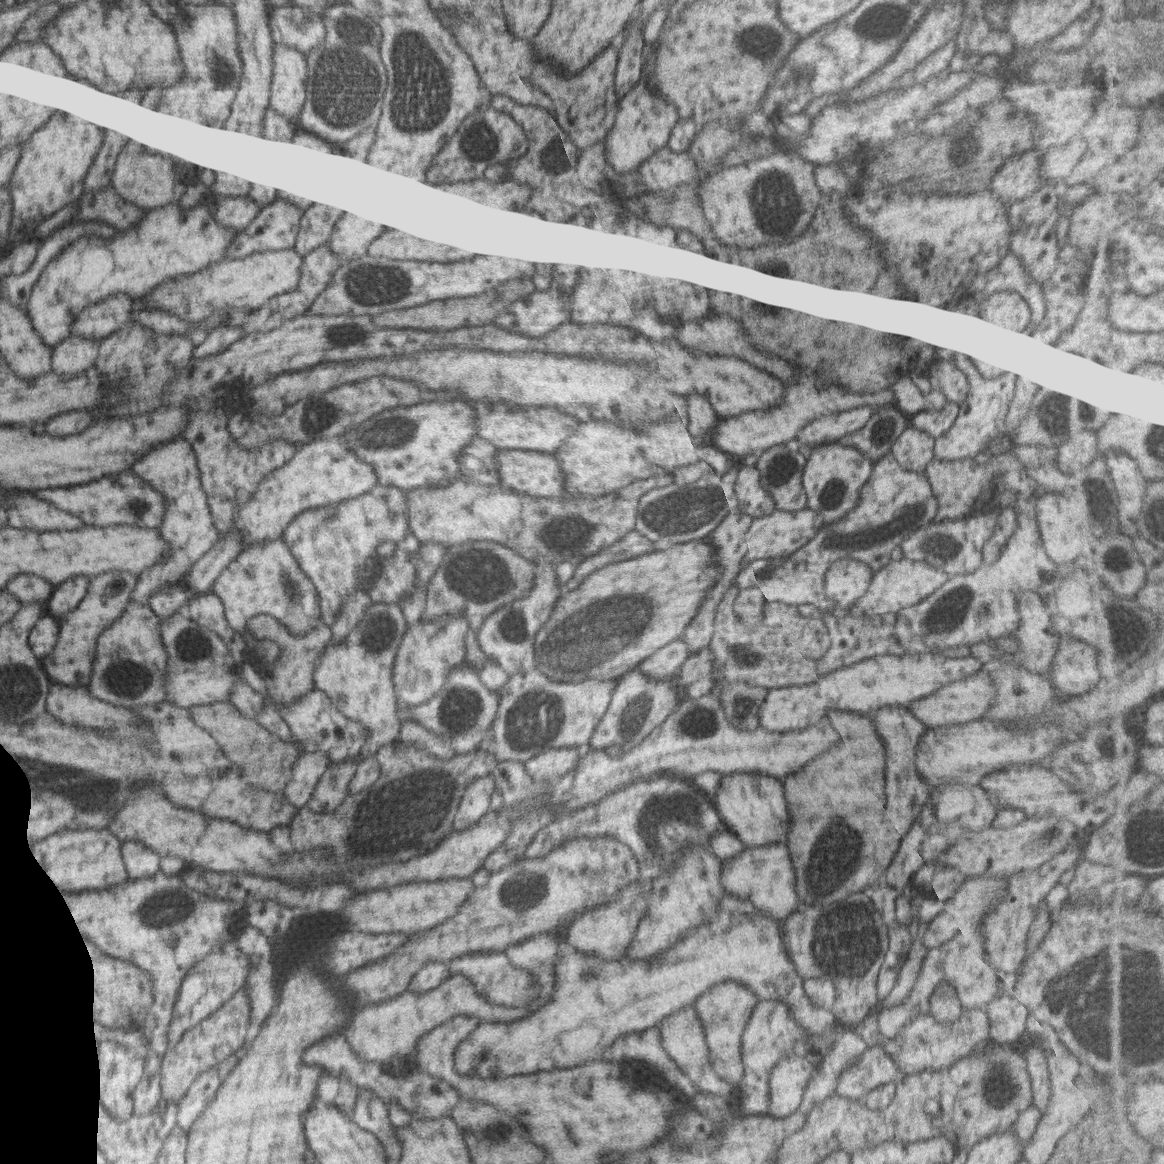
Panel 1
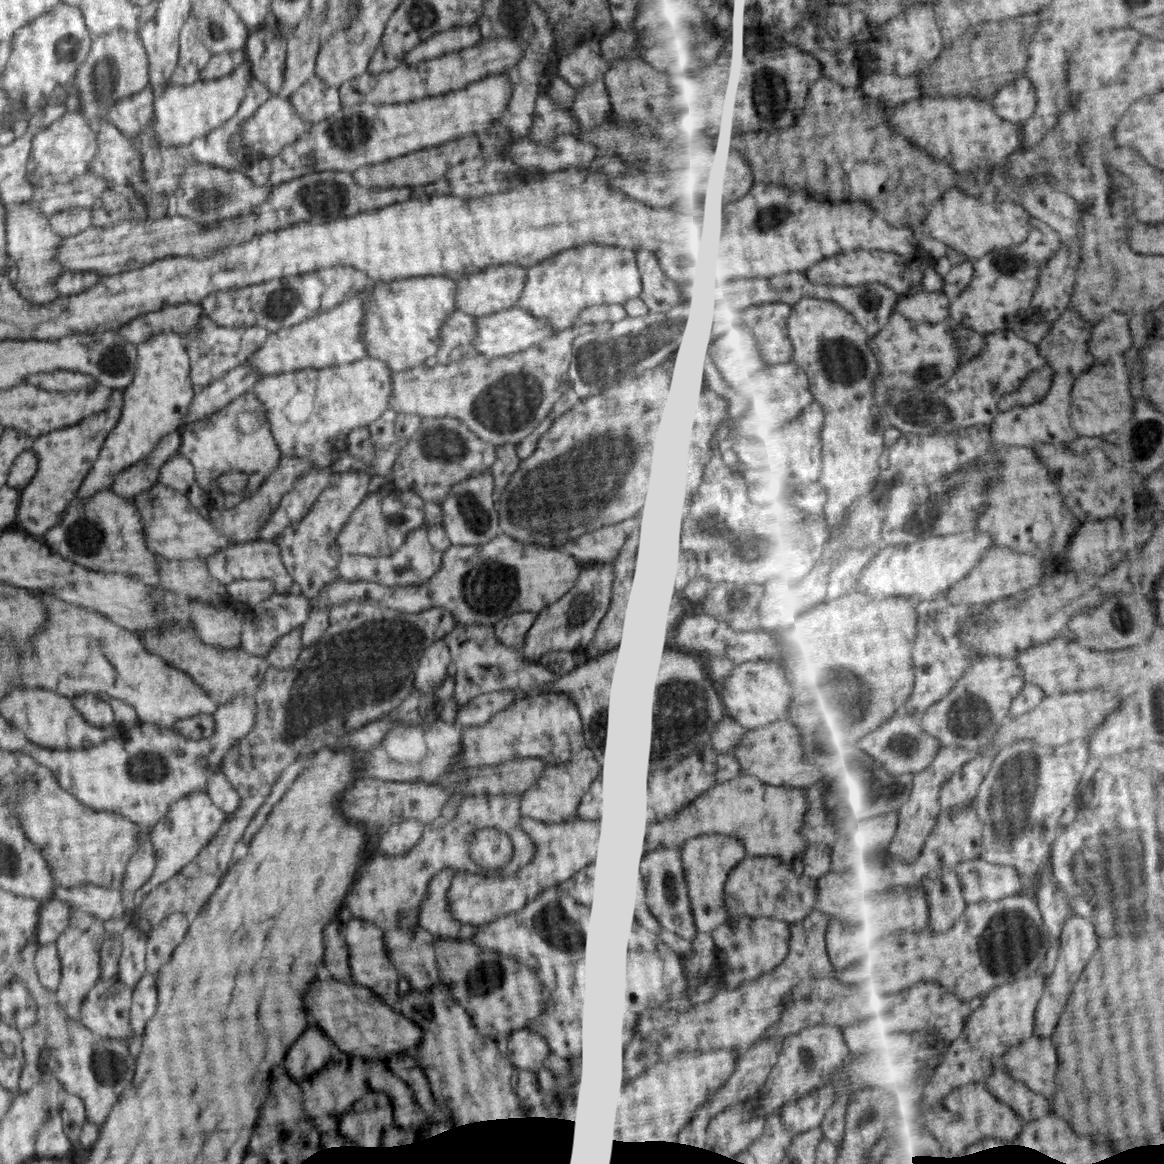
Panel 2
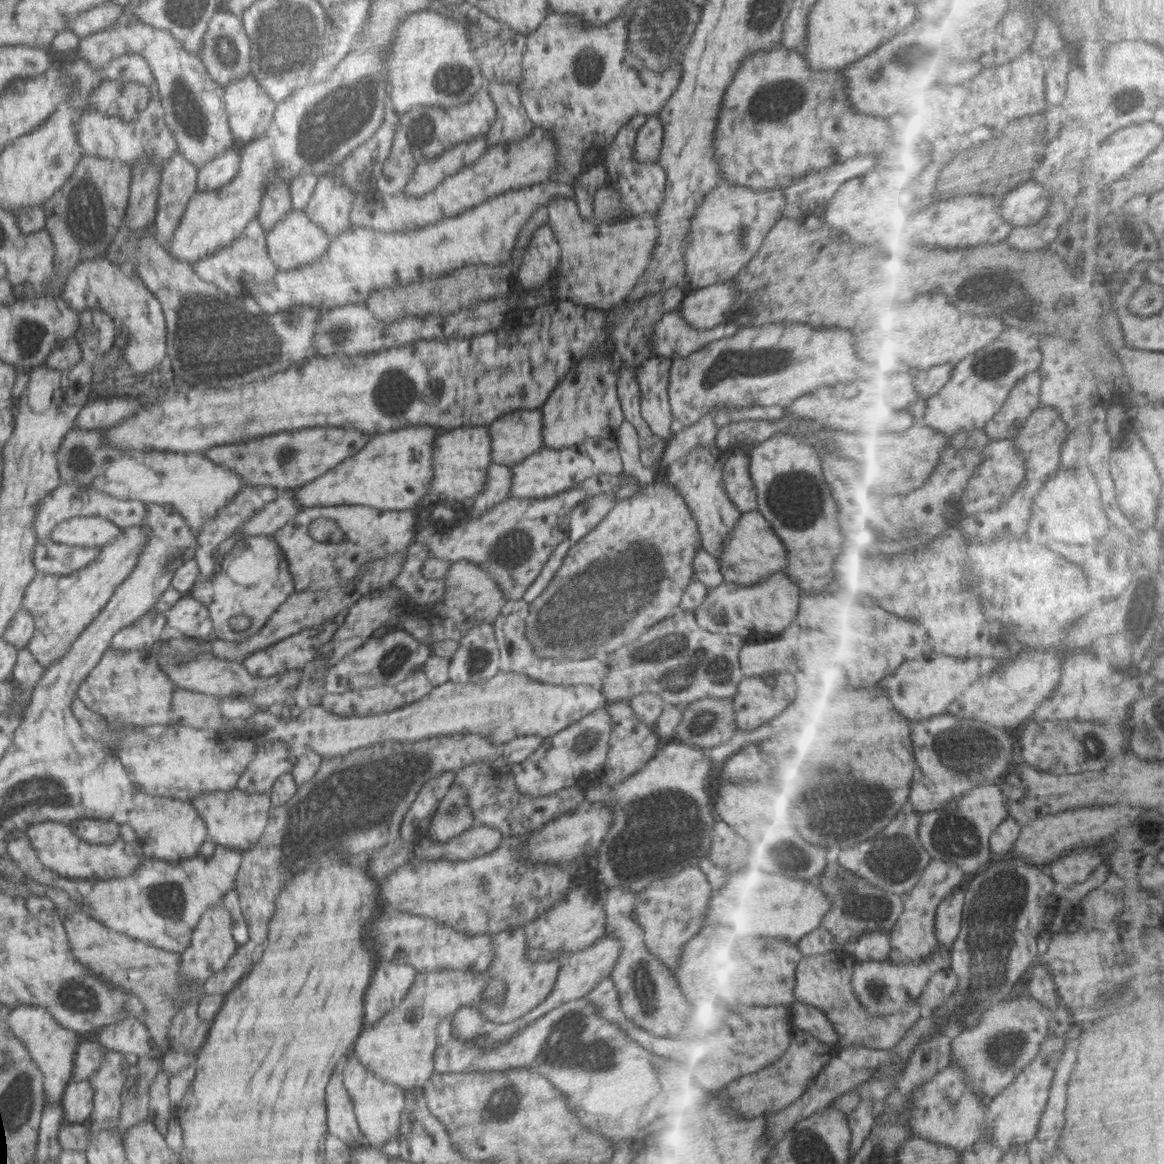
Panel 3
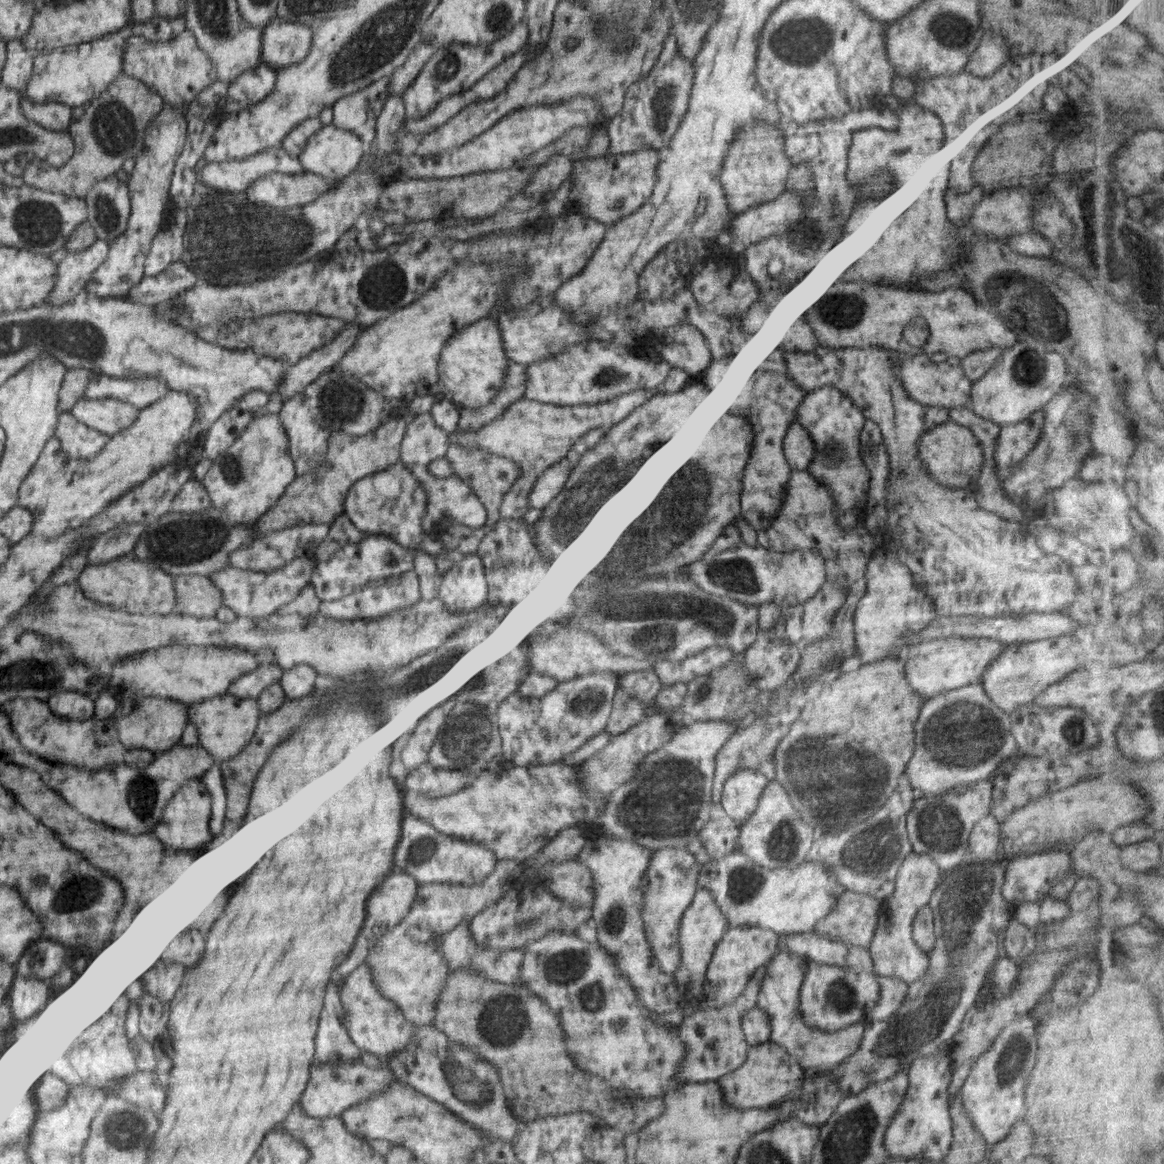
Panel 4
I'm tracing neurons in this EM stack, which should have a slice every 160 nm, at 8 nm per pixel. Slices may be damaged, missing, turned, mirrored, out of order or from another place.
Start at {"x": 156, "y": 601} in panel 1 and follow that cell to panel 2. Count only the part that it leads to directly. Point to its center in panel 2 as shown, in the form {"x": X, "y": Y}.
{"x": 137, "y": 479}

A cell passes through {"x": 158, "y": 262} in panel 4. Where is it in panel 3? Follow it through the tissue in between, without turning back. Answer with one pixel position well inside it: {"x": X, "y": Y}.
{"x": 133, "y": 309}

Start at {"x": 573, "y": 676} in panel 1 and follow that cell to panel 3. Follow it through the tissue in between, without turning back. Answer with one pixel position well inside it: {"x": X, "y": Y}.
{"x": 624, "y": 577}

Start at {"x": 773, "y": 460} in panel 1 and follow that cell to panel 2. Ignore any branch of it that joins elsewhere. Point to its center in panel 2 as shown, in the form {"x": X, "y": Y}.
{"x": 768, "y": 322}

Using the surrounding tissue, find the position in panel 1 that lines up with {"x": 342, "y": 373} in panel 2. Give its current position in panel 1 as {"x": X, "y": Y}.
{"x": 367, "y": 495}

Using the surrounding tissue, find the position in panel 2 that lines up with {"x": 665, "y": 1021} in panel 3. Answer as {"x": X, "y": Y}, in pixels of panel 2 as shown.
{"x": 681, "y": 914}

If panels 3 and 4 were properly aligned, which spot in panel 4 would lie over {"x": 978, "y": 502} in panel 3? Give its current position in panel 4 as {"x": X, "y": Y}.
{"x": 1004, "y": 501}

